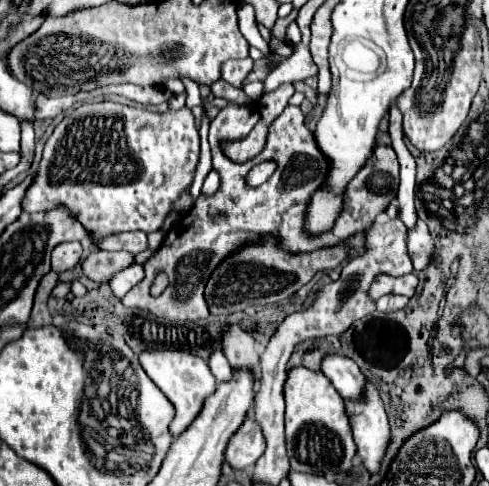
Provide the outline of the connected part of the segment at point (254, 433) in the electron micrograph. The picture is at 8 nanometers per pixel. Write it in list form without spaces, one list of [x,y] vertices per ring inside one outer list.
[[[247,417],[239,431],[231,437],[225,451],[225,459],[235,469],[251,469],[263,453],[265,453],[263,431],[255,417]]]

